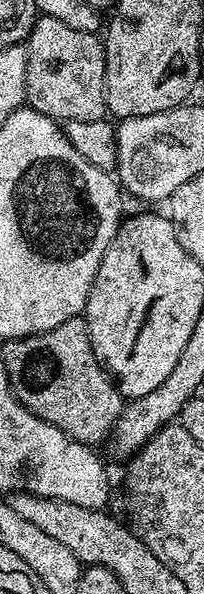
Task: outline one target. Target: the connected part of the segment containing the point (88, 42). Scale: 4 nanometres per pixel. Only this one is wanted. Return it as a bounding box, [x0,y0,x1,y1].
[26,16,106,123]

